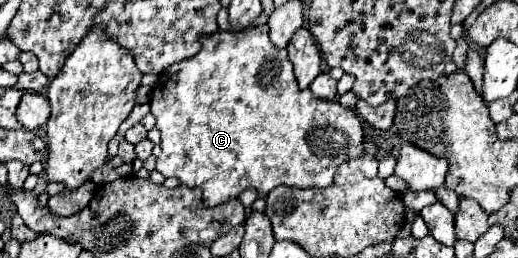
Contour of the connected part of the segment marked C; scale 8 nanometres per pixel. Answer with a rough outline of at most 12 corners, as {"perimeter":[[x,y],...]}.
{"perimeter":[[269,27],[201,35],[149,105],[207,207],[329,187],[361,119]]}

